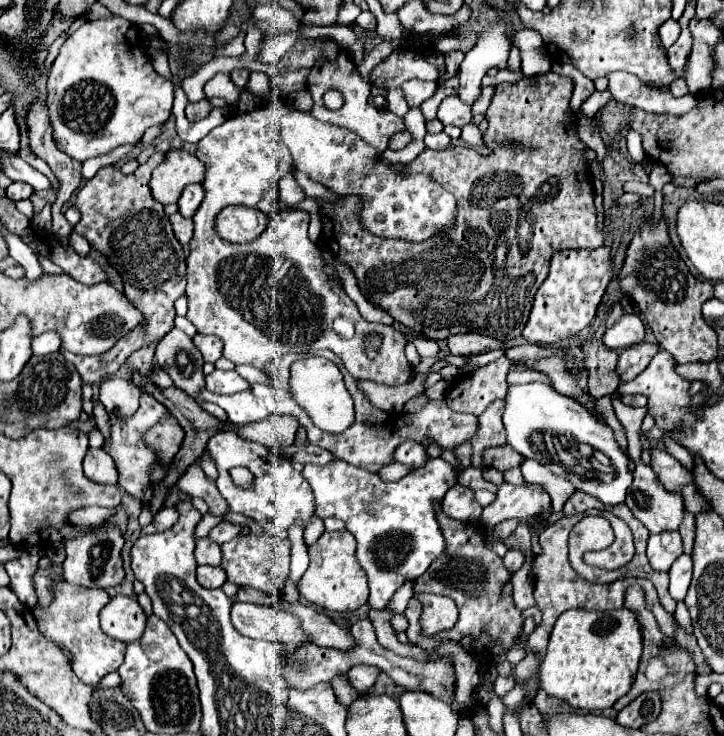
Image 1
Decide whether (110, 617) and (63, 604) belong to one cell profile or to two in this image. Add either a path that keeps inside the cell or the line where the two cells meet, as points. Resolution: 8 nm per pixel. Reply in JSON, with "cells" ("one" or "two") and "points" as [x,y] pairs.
{"cells":"two","points":[[110,597],[109,603],[99,614],[100,625],[107,636],[120,640],[126,645]]}

